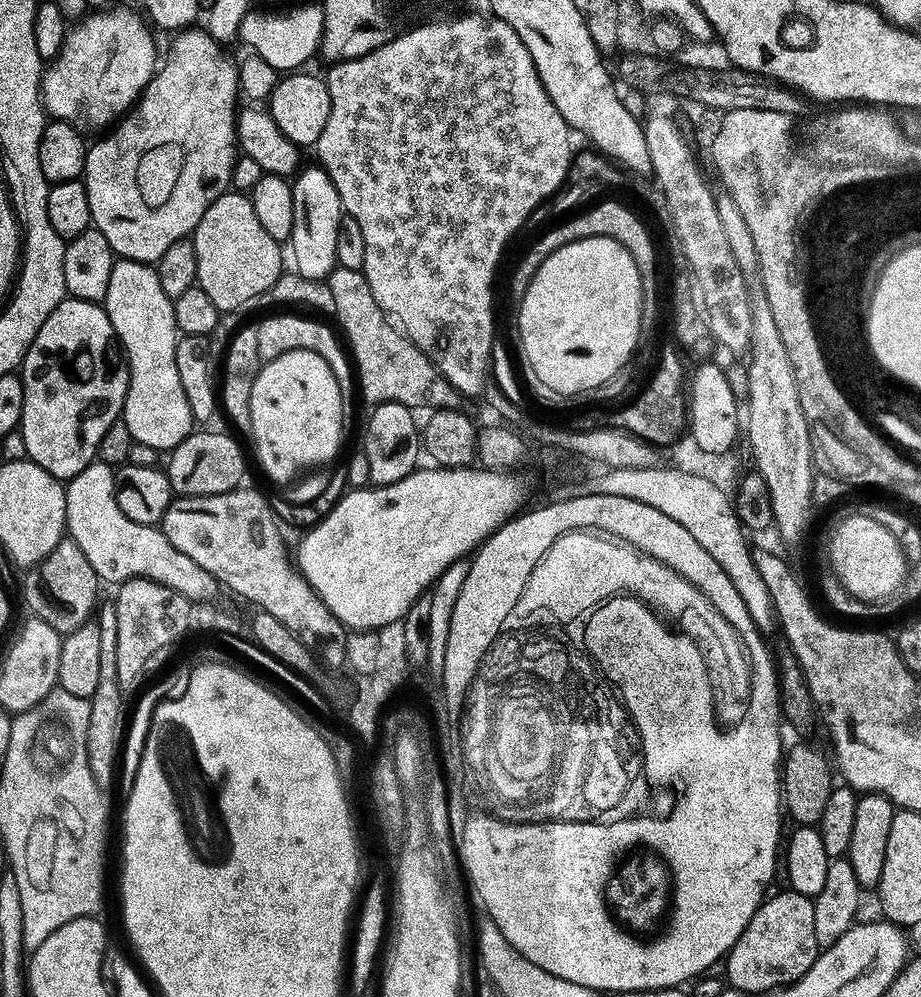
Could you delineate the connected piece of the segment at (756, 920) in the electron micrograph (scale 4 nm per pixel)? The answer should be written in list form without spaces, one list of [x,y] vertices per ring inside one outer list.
[[[793,890],[785,891],[781,896],[765,899],[737,944],[740,952],[744,952],[748,944],[760,944],[760,960],[768,960],[768,964],[776,964],[776,968],[792,968],[792,964],[796,964],[806,975],[822,953],[814,930],[814,900]]]

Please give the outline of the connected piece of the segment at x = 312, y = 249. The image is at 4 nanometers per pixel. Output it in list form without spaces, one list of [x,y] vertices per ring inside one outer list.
[[[321,166],[305,167],[292,184],[294,194],[294,230],[290,241],[292,256],[296,259],[295,271],[302,279],[327,281],[338,267],[338,234],[341,220],[346,216],[339,192],[328,170]]]

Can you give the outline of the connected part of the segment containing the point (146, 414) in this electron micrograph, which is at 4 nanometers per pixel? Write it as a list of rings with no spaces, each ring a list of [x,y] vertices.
[[[120,260],[110,278],[106,311],[128,365],[128,397],[124,403],[122,422],[130,430],[133,441],[139,447],[152,448],[157,454],[171,453],[186,437],[193,435],[194,421],[186,390],[182,390],[182,378],[178,378],[176,351],[182,333],[176,325],[175,303],[168,297],[166,290],[162,290],[159,271],[151,264]]]

